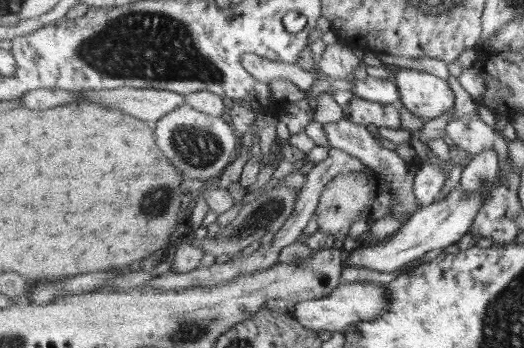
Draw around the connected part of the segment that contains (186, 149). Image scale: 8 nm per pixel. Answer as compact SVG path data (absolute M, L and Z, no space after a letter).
M184 103L154 124L157 145L161 151L189 179L216 178L237 159L239 134L225 121L224 116L214 116Z

